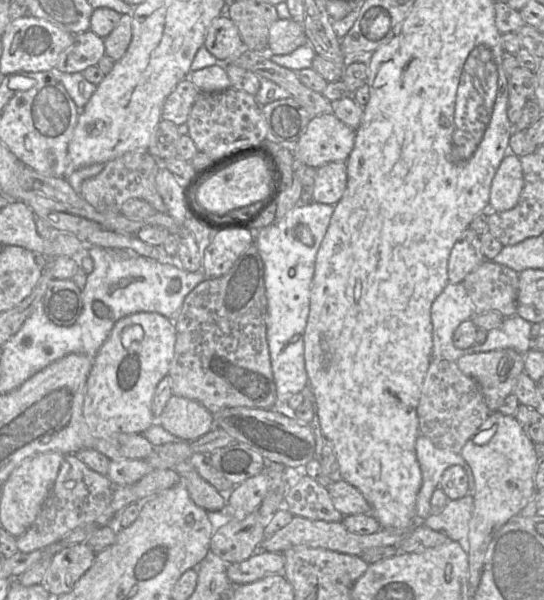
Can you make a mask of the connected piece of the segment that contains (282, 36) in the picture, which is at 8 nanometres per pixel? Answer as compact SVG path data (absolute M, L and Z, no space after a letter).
M278 19L269 29L268 53L286 55L307 43L301 24L292 19Z

